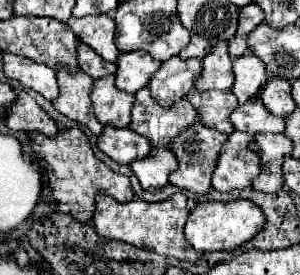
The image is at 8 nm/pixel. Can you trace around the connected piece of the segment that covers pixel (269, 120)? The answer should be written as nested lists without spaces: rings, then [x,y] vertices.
[[[254,97],[248,99],[244,105],[238,105],[232,115],[230,123],[234,129],[244,133],[282,133],[284,131],[284,117],[276,117],[266,111],[264,103]]]

